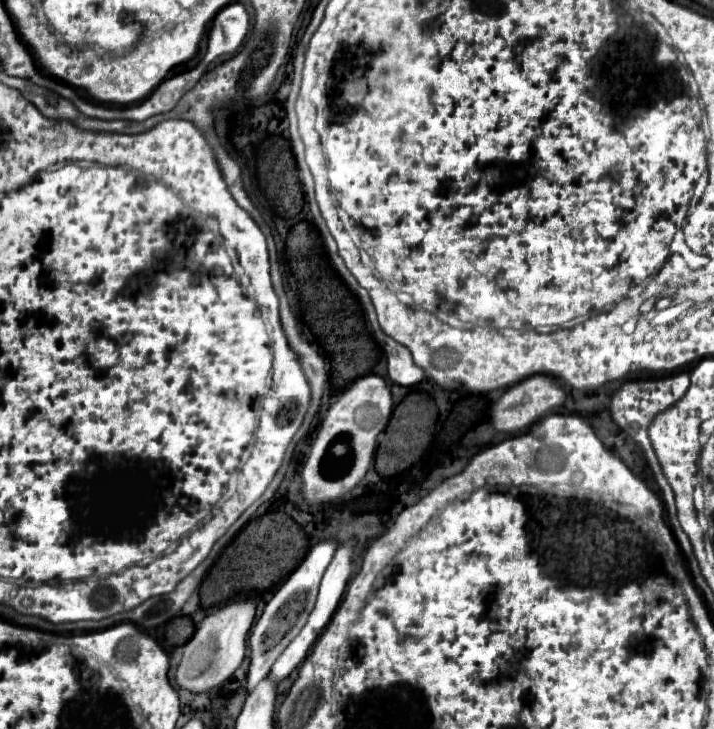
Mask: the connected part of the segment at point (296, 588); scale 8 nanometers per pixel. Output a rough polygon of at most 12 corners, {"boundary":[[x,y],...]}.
{"boundary":[[315,544],[249,634],[247,694],[305,626],[337,546]]}

